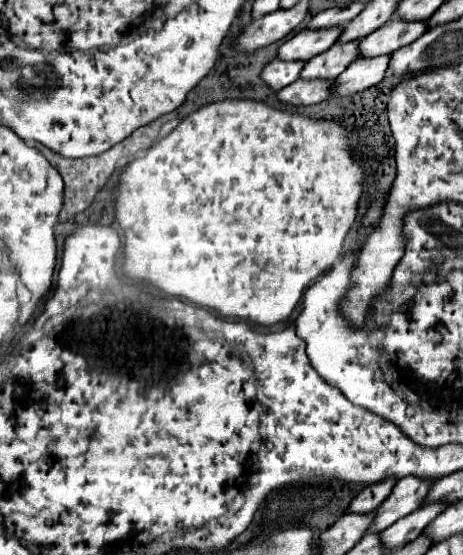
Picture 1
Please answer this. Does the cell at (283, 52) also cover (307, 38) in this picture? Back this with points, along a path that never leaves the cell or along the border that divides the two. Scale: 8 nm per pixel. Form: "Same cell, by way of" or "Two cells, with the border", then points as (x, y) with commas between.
Same cell, by way of (295, 44)

